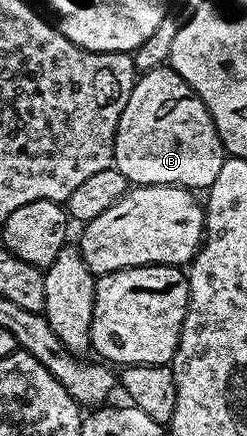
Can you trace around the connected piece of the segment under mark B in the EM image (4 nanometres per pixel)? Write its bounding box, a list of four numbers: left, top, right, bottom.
[115,65,225,189]

